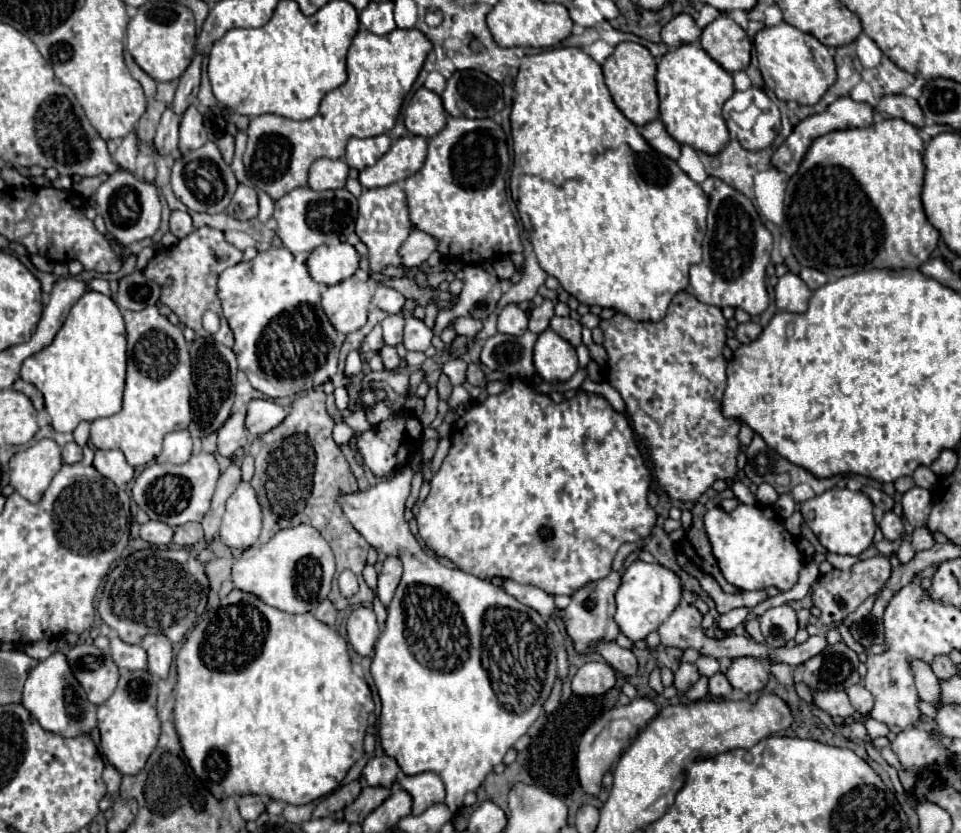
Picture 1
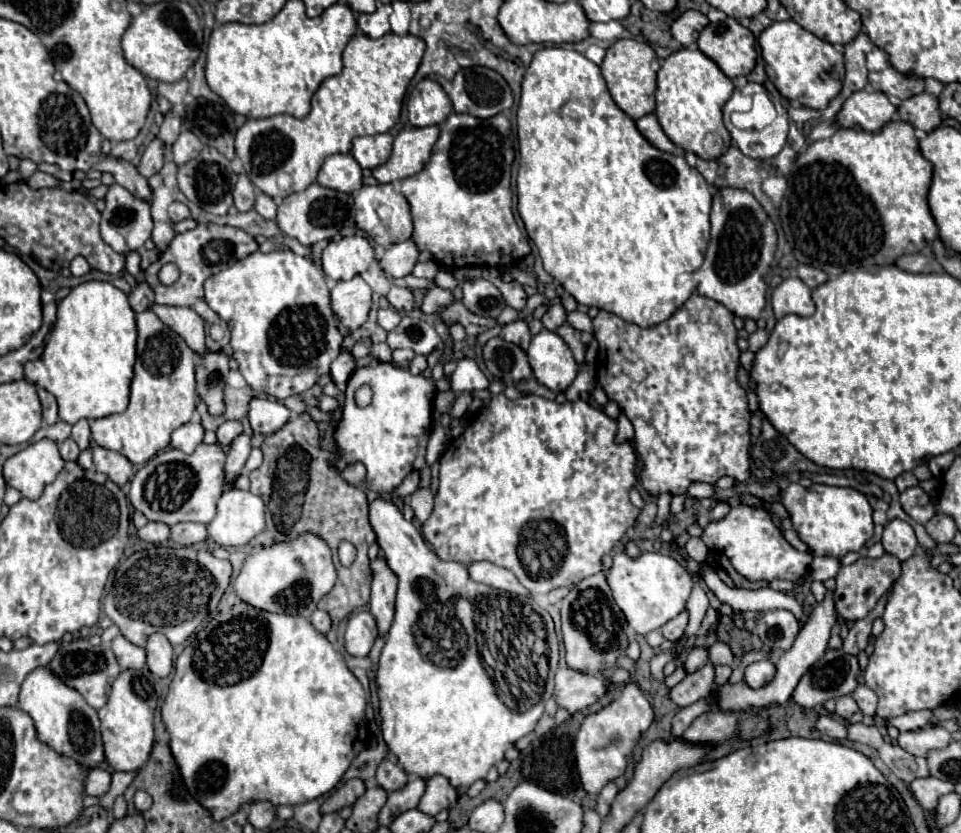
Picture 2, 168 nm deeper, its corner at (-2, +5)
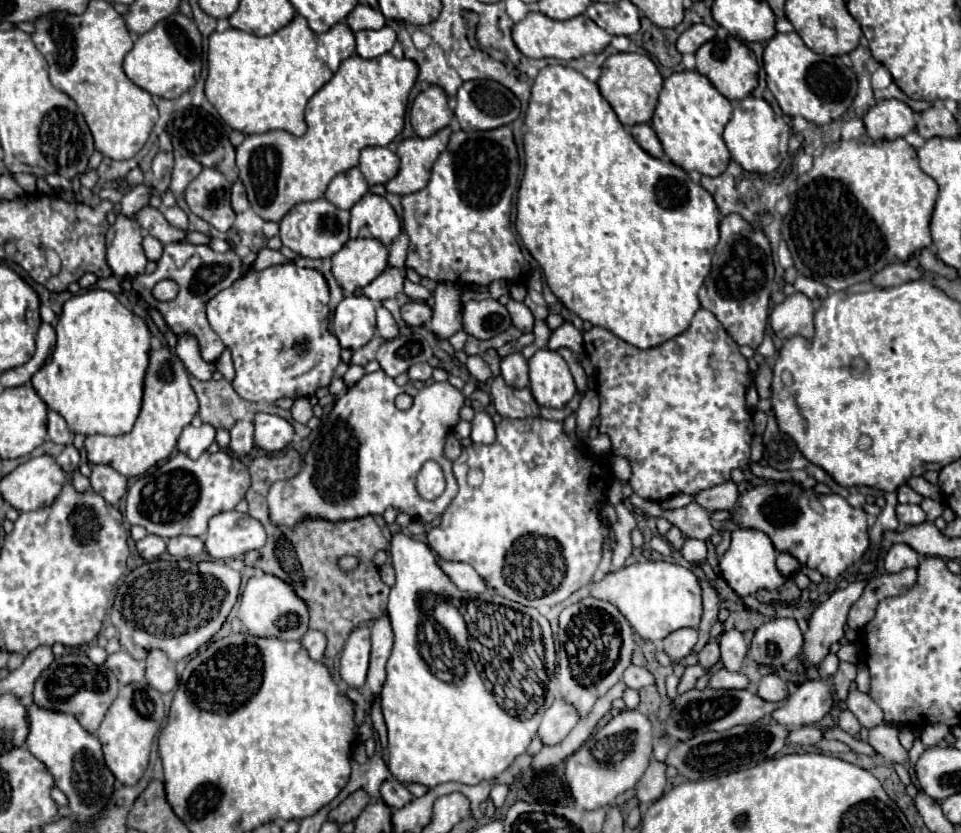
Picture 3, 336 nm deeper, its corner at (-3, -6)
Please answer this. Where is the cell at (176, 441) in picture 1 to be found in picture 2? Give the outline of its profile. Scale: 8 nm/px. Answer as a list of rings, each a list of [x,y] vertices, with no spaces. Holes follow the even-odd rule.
[[[185,423],[185,425],[181,425],[179,429],[173,431],[173,435],[171,435],[171,447],[189,455],[203,441],[203,433],[205,431],[203,431],[201,423]]]

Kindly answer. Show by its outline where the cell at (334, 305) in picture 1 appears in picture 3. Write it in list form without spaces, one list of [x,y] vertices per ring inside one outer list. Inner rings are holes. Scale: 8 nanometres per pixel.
[[[344,298],[334,314],[334,334],[342,348],[356,350],[372,340],[376,332],[376,310],[370,298]]]

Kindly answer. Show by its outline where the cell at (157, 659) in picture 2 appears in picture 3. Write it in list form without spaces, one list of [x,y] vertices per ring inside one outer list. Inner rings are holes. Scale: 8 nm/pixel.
[[[152,650],[146,658],[146,682],[152,684],[158,692],[170,692],[176,684],[176,672],[174,672],[174,662],[162,652],[162,650]]]

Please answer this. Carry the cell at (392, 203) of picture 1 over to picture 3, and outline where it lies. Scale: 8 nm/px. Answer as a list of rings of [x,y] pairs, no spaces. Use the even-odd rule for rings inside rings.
[[[364,194],[350,208],[350,238],[378,238],[384,246],[400,234],[400,220],[384,196]]]

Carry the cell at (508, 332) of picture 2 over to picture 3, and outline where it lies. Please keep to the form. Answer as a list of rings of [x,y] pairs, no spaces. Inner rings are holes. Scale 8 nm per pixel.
[[[520,352],[506,356],[500,364],[500,372],[502,372],[504,382],[510,388],[526,388],[528,386],[528,362]]]

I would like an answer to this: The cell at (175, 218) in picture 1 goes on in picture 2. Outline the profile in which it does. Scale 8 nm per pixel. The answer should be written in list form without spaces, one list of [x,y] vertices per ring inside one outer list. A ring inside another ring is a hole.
[[[171,203],[169,205],[169,217],[171,217],[171,221],[173,223],[179,223],[179,221],[183,221],[183,219],[189,219],[191,217],[191,213],[189,213],[189,209],[187,209],[187,205],[183,205],[183,203]]]

